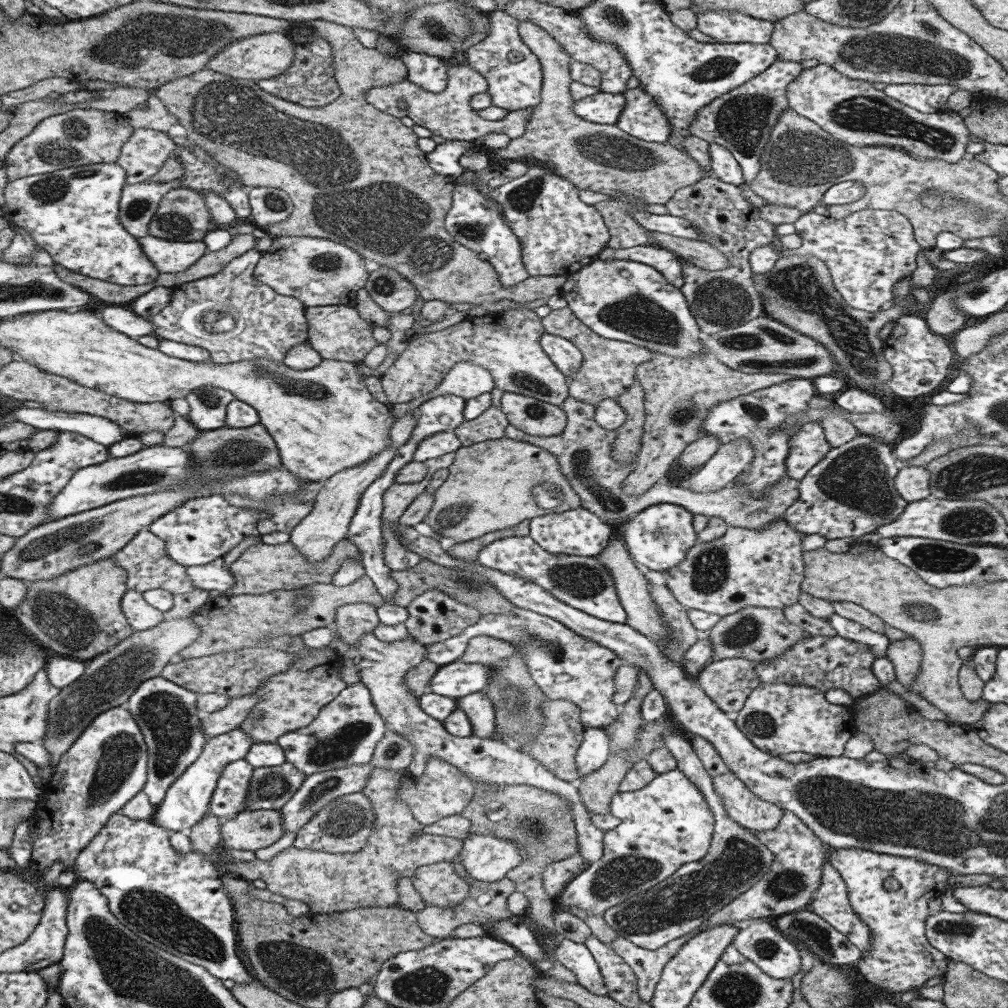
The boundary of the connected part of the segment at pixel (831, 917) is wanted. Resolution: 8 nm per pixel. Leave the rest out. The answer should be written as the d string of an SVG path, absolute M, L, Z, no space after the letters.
M828 862L821 867L824 869L821 886L810 900L808 908L831 924L838 932L845 934L849 942L860 951L868 952L872 946L869 928L852 910L844 880Z

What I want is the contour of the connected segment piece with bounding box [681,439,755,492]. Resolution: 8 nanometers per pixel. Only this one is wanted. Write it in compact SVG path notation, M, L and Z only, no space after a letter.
M736 439L720 445L708 462L681 485L694 492L714 492L731 484L755 459L755 450L750 444L748 439Z

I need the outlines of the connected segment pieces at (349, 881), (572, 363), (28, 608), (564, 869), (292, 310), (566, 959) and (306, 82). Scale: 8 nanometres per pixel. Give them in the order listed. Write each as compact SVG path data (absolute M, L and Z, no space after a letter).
M374 768L369 774L367 783L361 793L370 801L374 817L376 817L376 828L372 830L364 850L354 853L348 852L348 854L335 854L316 851L315 849L298 849L291 846L268 861L254 859L252 862L243 862L242 860L236 860L228 865L219 864L217 866L220 869L220 874L222 877L226 877L226 874L235 874L238 878L250 883L255 880L262 880L269 892L309 904L308 909L310 913L314 914L346 912L347 910L372 906L380 908L397 906L399 896L396 885L398 885L400 879L414 879L416 871L424 864L444 860L453 861L462 848L462 841L453 839L452 836L420 836L422 826L414 820L407 804L397 800L399 784L408 781L406 776L408 776L406 769L386 770L385 768Z
M544 333L540 337L540 346L550 361L562 375L566 377L566 382L570 384L572 377L578 373L582 365L582 354L572 342L560 336Z
M114 557L100 559L92 564L78 565L71 571L60 573L50 580L23 581L27 593L20 606L9 611L11 618L31 635L44 649L52 648L56 654L87 662L96 655L108 652L122 643L135 630L121 610L121 600L127 591L127 572Z
M577 854L548 864L542 873L544 890L555 898L564 892L564 888L588 866Z
M252 249L228 261L220 272L212 276L170 287L171 301L154 316L148 317L154 323L153 335L160 341L172 340L204 348L204 351L210 352L210 362L216 364L235 364L256 358L283 362L286 352L292 347L308 343L306 306L297 298L274 292L267 284L255 279L253 270L260 257L261 252Z
M561 938L555 958L556 961L576 974L579 984L586 990L595 995L607 995L607 988L598 963L594 960L585 944Z
M300 22L293 23L286 34L293 40L297 52L291 67L280 76L258 80L256 84L278 98L305 107L321 107L336 100L340 96L341 90L334 76L329 43L315 34L315 30L311 30L307 24Z

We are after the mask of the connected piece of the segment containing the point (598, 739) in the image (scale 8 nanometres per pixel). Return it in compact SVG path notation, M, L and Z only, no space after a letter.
M585 727L582 742L578 747L575 763L580 778L598 770L611 754L610 737L606 727Z

